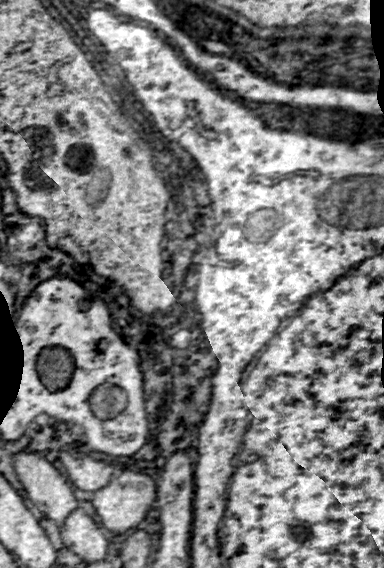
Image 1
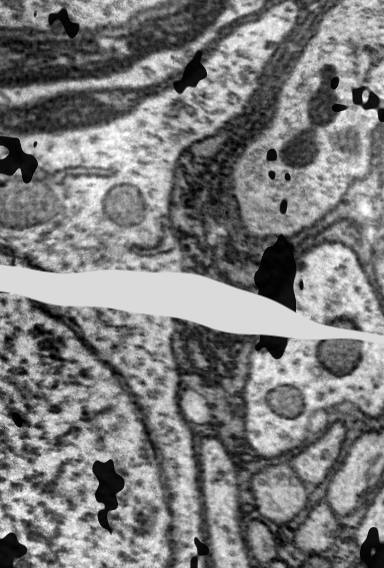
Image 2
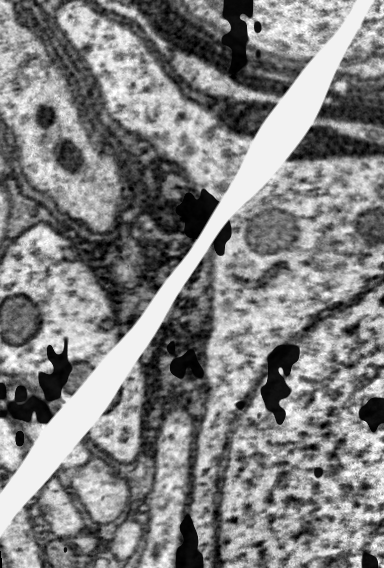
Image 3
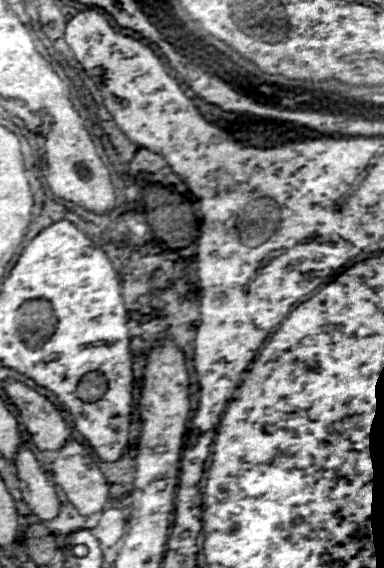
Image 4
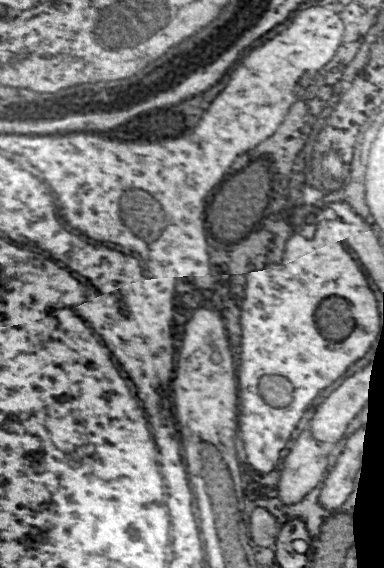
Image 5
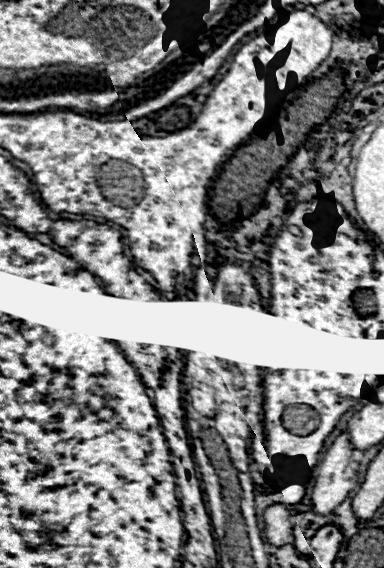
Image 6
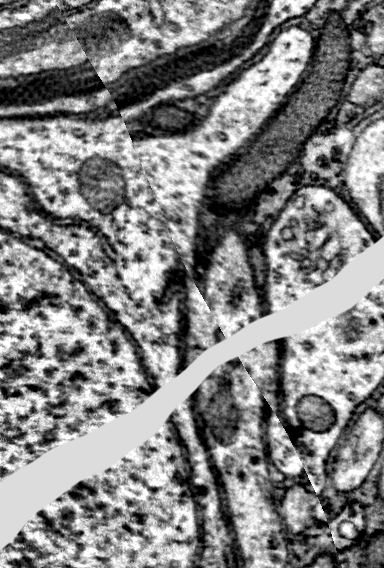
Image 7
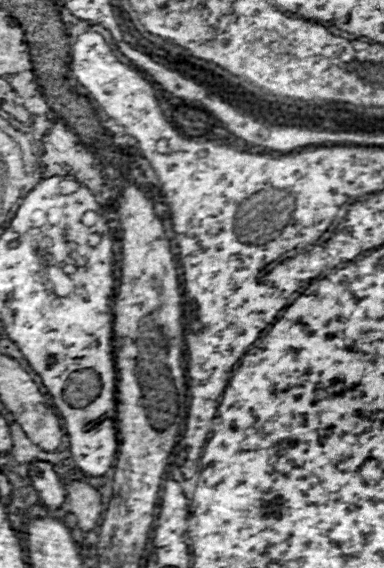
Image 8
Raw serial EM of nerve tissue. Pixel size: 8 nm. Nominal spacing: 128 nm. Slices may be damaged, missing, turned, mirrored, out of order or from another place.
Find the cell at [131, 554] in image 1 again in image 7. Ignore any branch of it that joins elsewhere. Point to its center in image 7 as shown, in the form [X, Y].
[295, 506]

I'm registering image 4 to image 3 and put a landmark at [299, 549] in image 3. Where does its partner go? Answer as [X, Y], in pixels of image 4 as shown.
[286, 540]

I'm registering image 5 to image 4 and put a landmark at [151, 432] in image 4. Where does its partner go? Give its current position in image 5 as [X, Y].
[215, 437]

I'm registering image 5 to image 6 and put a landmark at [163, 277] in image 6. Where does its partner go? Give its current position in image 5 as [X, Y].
[149, 319]

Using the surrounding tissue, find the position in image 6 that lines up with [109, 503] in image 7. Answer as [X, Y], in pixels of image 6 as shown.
[93, 496]

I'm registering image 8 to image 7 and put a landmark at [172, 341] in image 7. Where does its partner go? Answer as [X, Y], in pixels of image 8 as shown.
[199, 362]

